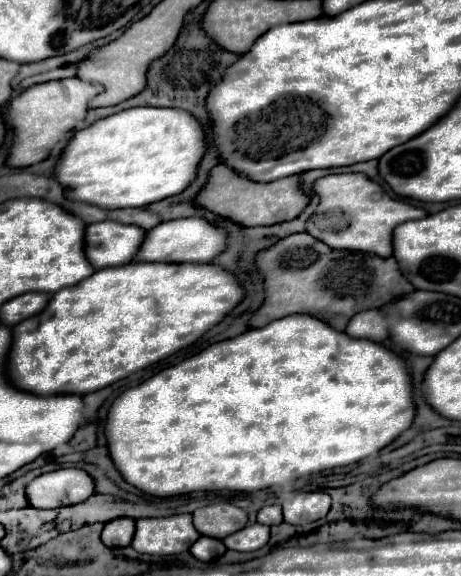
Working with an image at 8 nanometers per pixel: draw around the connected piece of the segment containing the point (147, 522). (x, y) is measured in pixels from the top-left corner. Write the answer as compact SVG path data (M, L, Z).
M189 513L171 517L145 517L137 519L133 549L149 555L177 555L183 553L199 539Z

